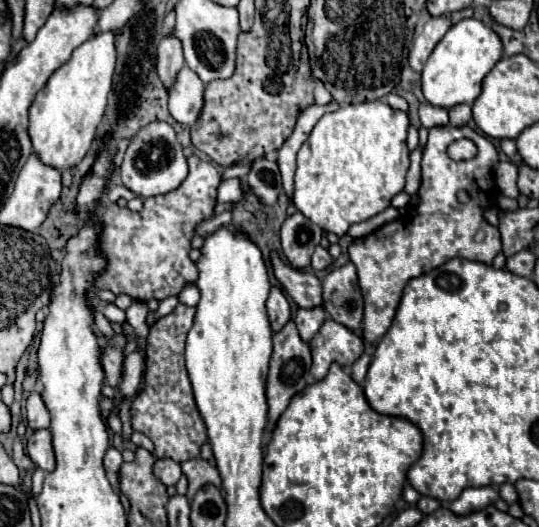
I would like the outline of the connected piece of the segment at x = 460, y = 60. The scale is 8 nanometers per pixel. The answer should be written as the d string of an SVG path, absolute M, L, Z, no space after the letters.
M461 19L455 23L443 39L435 45L433 53L429 55L423 71L423 95L431 105L451 109L453 105L467 103L471 105L481 93L483 77L495 67L495 63L503 55L503 45L499 35L479 19Z

